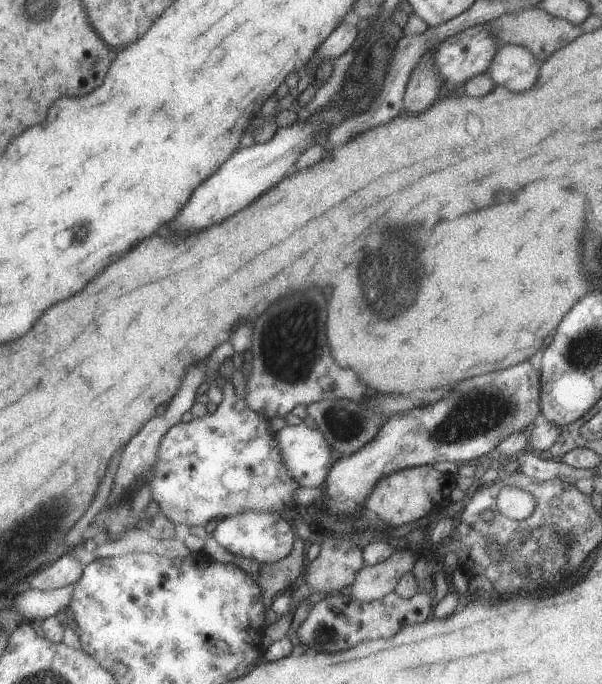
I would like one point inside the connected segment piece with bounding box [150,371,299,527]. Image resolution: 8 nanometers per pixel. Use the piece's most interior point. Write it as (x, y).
(221, 464)

